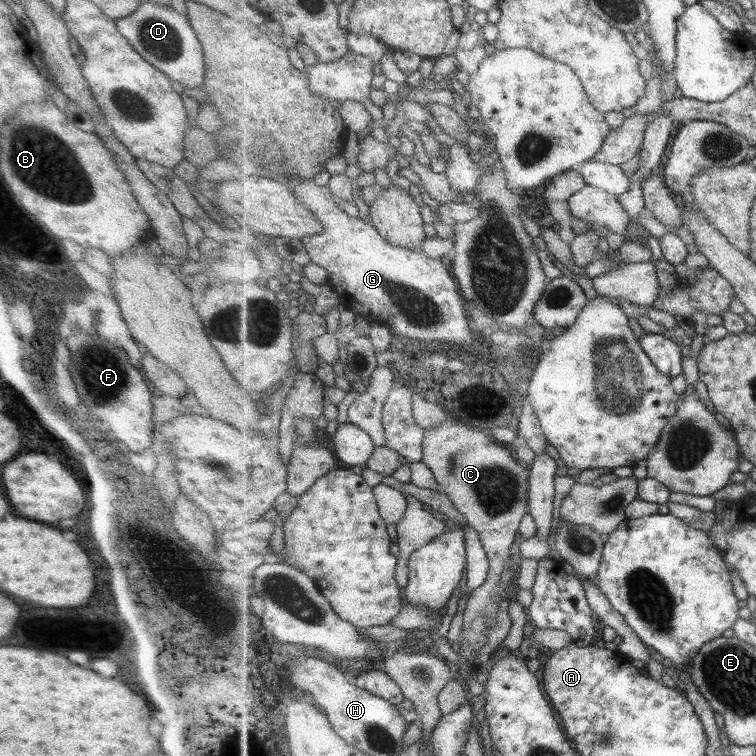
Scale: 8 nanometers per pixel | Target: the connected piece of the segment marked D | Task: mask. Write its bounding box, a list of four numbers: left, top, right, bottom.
[115,2,203,88]

